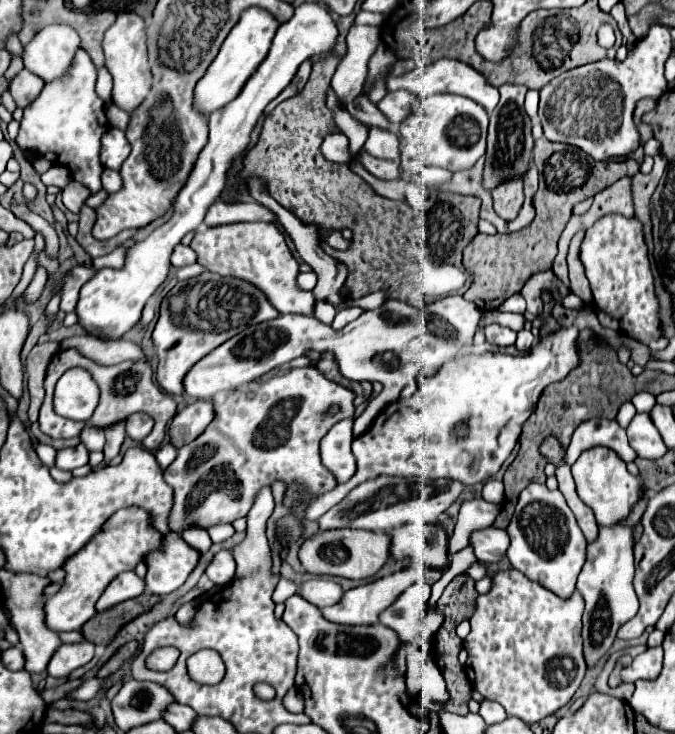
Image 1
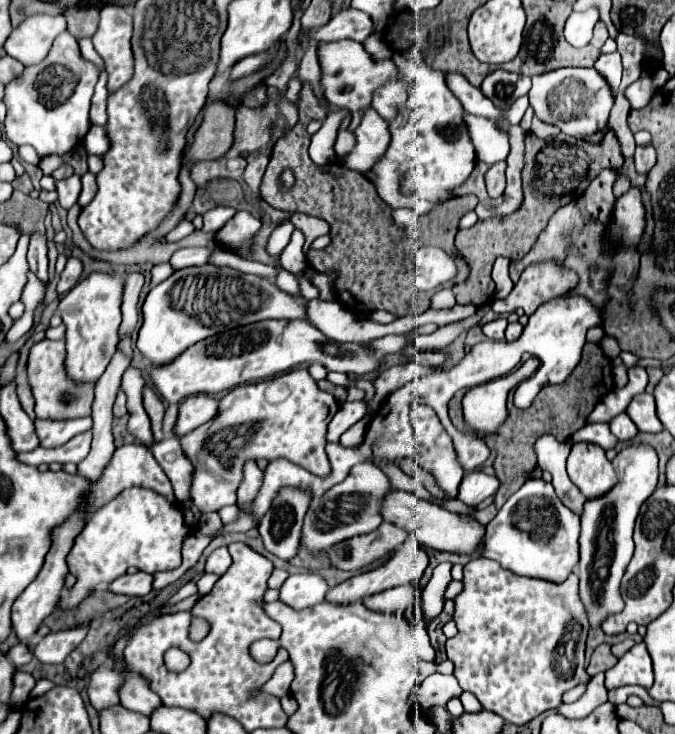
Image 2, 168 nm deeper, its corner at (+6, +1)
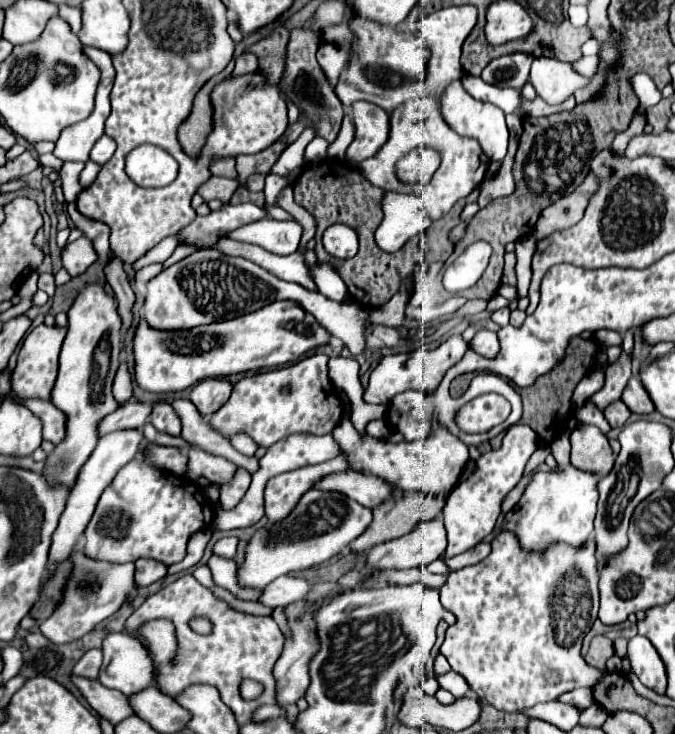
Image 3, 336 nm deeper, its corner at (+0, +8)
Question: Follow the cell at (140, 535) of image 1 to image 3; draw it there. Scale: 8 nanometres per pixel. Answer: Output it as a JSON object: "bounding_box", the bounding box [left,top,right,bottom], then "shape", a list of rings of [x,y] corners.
{"bounding_box":[84,458,214,566],"shape":[[[132,458],[112,484],[102,492],[98,506],[84,530],[84,552],[90,558],[108,562],[134,562],[138,558],[154,558],[166,566],[180,562],[186,556],[190,534],[204,530],[214,520],[214,504],[204,498],[196,482],[174,478]]]}

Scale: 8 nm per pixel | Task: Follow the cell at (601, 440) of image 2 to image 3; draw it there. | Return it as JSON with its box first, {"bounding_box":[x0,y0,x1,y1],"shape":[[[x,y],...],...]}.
{"bounding_box":[574,400,610,434],"shape":[[[586,400],[586,404],[584,404],[582,408],[578,408],[578,410],[574,412],[574,416],[576,416],[580,422],[584,422],[584,424],[594,424],[594,426],[598,426],[604,434],[610,430],[604,414],[602,414],[590,400]]]}

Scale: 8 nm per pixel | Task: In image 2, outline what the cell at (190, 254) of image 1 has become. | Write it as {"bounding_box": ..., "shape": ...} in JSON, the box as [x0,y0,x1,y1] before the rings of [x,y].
{"bounding_box":[170,247,210,269],"shape":[[[186,247],[186,249],[178,249],[170,263],[174,269],[184,269],[184,267],[192,267],[192,265],[204,265],[208,261],[210,249],[206,247]]]}

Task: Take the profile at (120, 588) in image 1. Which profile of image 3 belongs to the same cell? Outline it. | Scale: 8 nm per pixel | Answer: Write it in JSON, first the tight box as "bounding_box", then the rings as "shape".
{"bounding_box":[136,558,166,586],"shape":[[[138,558],[136,560],[136,582],[138,586],[150,586],[156,580],[162,580],[166,576],[166,566],[152,558]]]}

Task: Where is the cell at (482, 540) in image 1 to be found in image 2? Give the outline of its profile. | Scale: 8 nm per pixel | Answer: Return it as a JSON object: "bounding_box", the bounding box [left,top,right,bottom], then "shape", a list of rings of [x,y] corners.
{"bounding_box":[382,491,486,553],"shape":[[[396,491],[390,493],[384,499],[382,505],[382,515],[386,521],[390,521],[392,525],[410,531],[422,545],[432,547],[432,549],[440,549],[440,551],[450,551],[450,553],[476,553],[484,541],[486,529],[484,525],[480,525],[480,521],[476,517],[464,517],[462,513],[454,513],[444,509],[440,503],[432,503],[432,501],[424,501],[418,499],[416,495],[408,493],[408,491]]]}

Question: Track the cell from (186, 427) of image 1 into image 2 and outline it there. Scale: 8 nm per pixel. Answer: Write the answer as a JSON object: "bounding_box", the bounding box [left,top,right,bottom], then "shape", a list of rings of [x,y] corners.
{"bounding_box":[174,395,218,437],"shape":[[[194,395],[194,397],[184,399],[178,409],[174,435],[182,437],[182,435],[190,433],[192,429],[210,421],[216,415],[216,405],[218,405],[218,401],[208,395]]]}

